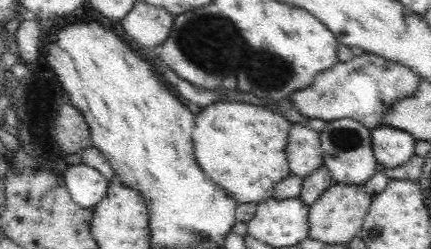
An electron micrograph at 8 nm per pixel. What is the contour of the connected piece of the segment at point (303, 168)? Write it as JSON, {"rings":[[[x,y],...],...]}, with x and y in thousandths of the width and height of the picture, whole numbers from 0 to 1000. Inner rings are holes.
{"rings":[[[677,498],[671,518],[664,618],[673,699],[696,715],[722,703],[749,667],[740,530],[719,506]]]}

